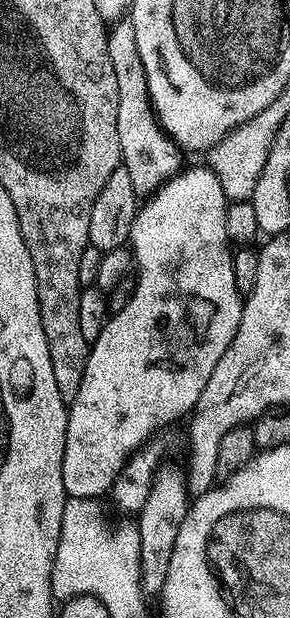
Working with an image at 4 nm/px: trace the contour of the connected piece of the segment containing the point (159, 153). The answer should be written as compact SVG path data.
M122 19L108 32L107 51L111 55L111 68L115 71L115 83L119 83L119 147L121 164L131 175L131 184L138 195L152 195L182 172L182 150L162 128L161 122L149 102L147 75L143 71L143 59L139 59L139 43L135 43L135 27L132 20Z

